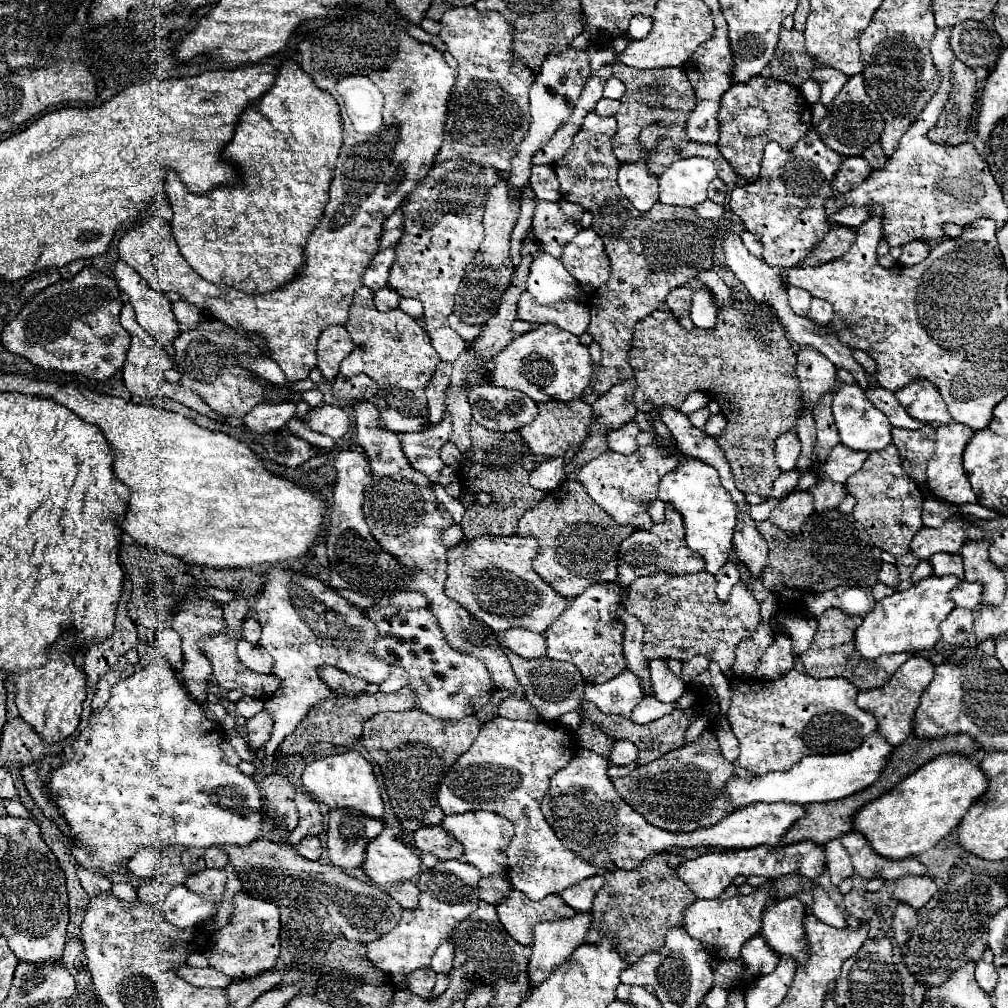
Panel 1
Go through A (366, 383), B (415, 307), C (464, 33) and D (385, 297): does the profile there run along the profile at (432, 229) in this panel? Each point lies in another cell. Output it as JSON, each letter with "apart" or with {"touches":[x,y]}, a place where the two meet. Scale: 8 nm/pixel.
{"A":{"touches":[431,340]},"B":{"touches":[418,300]},"C":{"touches":[472,162]},"D":{"touches":[395,290]}}

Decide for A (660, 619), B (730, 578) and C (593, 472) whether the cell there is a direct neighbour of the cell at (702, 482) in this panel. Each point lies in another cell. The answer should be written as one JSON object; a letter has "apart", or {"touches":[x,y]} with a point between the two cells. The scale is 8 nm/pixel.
{"A":{"touches":[709,572]},"B":{"touches":[721,567]},"C":{"touches":[668,473]}}

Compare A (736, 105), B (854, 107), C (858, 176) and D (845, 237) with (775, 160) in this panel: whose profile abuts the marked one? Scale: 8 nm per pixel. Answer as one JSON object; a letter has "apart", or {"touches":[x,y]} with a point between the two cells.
{"A":{"touches":[781,147]},"B":{"touches":[825,143]},"C":{"touches":[834,177]},"D":{"touches":[815,246]}}

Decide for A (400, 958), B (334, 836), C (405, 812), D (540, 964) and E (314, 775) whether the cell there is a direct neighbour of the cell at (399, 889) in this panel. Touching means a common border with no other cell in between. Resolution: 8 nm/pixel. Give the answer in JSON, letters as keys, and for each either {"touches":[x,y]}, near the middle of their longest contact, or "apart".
{"A":{"touches":[418,899]},"B":"apart","C":"apart","D":"apart","E":"apart"}

